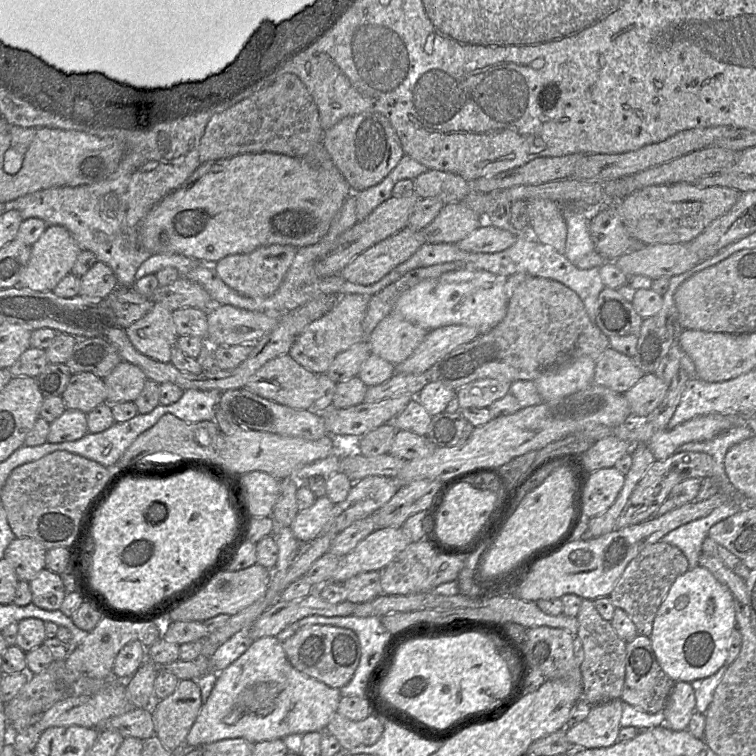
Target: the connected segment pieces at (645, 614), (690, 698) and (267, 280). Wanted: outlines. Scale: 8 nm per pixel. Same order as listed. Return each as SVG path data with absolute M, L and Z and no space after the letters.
M658 541L643 548L633 558L608 596L615 608L621 608L631 618L638 635L651 636L656 613L676 578L689 569L684 553L674 545Z
M675 682L663 709L665 722L661 726L666 726L673 731L687 730L691 717L695 712L695 706L696 699L692 685L687 682Z
M266 245L250 253L225 256L214 264L214 269L223 282L238 293L252 298L267 298L281 285L292 265L297 249L293 245Z

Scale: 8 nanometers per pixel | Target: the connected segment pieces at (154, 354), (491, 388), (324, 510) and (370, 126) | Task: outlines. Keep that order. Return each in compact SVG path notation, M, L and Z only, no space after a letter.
M161 303L125 329L133 346L142 354L162 363L171 362L171 348L179 335L173 311Z
M484 378L470 382L456 390L460 408L488 408L493 402L510 392L512 382Z
M323 496L317 498L310 508L298 512L290 528L300 544L308 544L321 536L334 505L327 496Z
M362 113L343 118L323 132L322 143L352 192L365 190L381 182L405 154L395 129L380 113Z

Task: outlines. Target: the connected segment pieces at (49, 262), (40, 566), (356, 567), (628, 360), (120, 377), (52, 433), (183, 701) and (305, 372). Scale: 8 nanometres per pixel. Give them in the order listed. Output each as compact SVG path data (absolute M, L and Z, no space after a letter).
M49 225L31 246L31 255L18 286L52 291L71 272L82 251L71 233L61 225Z
M15 538L4 558L12 564L20 581L30 582L46 568L46 553L45 546L32 538Z
M402 527L377 528L340 559L328 582L344 583L357 574L379 571L410 543Z
M609 347L596 362L594 383L624 394L643 376L632 357Z
M122 360L104 379L107 403L135 402L148 378L137 365Z
M66 409L64 413L50 423L47 441L49 443L72 442L88 433L87 414L80 410Z
M184 679L172 694L151 705L155 735L172 752L184 745L203 705L197 680Z
M288 353L266 362L249 378L245 388L278 404L297 410L310 410L317 398L318 375L300 365Z

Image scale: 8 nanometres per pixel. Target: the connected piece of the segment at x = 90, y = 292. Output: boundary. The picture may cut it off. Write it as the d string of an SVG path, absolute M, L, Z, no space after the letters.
M96 261L93 266L80 277L79 294L89 297L106 298L118 288L115 273L107 264Z

